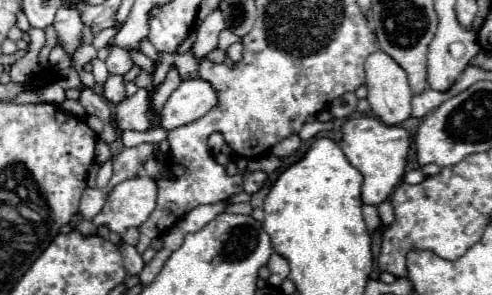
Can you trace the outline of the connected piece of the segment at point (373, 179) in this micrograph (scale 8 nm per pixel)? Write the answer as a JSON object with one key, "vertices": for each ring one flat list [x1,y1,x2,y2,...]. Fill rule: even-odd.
{"vertices":[[352,117,342,125,340,147,348,157,350,165,354,165,362,175,362,201,366,205,380,205,390,197,394,187,404,177,406,155,410,151,410,135,400,125,384,125,376,117]]}

